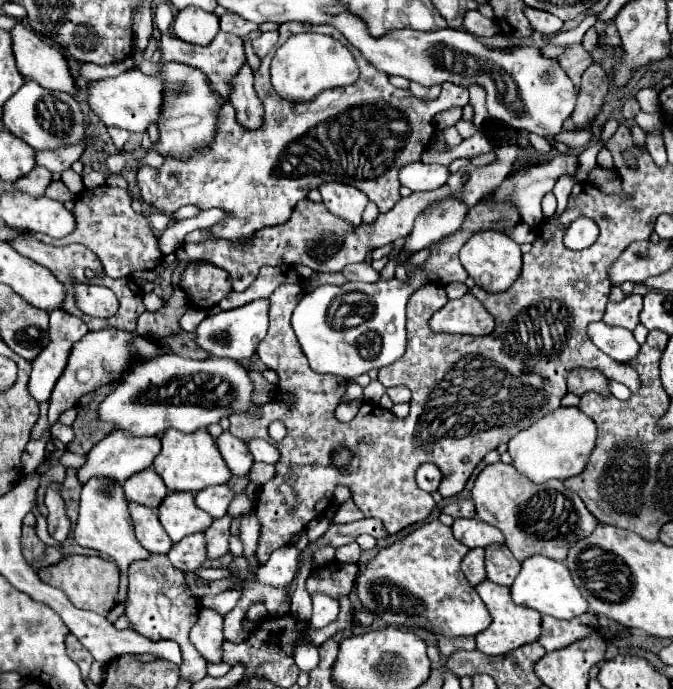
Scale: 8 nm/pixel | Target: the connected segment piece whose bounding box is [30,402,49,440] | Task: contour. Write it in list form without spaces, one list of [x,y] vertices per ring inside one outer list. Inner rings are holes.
[[[43,402],[39,404],[39,418],[36,422],[36,425],[34,425],[31,433],[30,440],[36,440],[42,437],[42,435],[45,433],[45,431],[49,427],[48,422],[48,402]]]

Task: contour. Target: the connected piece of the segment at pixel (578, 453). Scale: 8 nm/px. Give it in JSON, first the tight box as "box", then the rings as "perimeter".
{"box":[508,407,596,483],"perimeter":[[[558,407],[528,429],[514,435],[508,443],[508,453],[514,459],[514,467],[528,475],[534,483],[550,479],[568,479],[584,471],[590,453],[596,443],[596,425],[578,407]]]}

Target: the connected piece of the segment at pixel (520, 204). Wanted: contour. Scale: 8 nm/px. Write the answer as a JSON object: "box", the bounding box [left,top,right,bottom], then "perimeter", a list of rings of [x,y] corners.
{"box":[490,153,580,227],"perimeter":[[[566,153],[566,155],[556,155],[552,157],[552,161],[546,161],[546,163],[540,163],[540,165],[532,165],[528,167],[528,171],[518,171],[514,175],[508,175],[504,179],[504,183],[496,189],[496,193],[490,197],[490,201],[498,203],[498,201],[512,201],[520,215],[522,215],[522,221],[530,227],[536,227],[542,223],[542,209],[540,209],[540,201],[546,193],[550,193],[556,185],[556,181],[562,177],[562,175],[568,175],[568,177],[574,177],[576,171],[580,167],[580,161],[578,161],[578,155],[574,153]]]}

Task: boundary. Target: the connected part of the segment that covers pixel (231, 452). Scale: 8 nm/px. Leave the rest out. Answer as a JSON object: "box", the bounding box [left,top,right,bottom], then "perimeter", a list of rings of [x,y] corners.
{"box":[216,431,254,477],"perimeter":[[[224,431],[218,439],[216,445],[228,465],[228,469],[236,475],[236,477],[246,477],[254,465],[254,459],[246,447],[244,441],[236,439],[230,431]]]}

